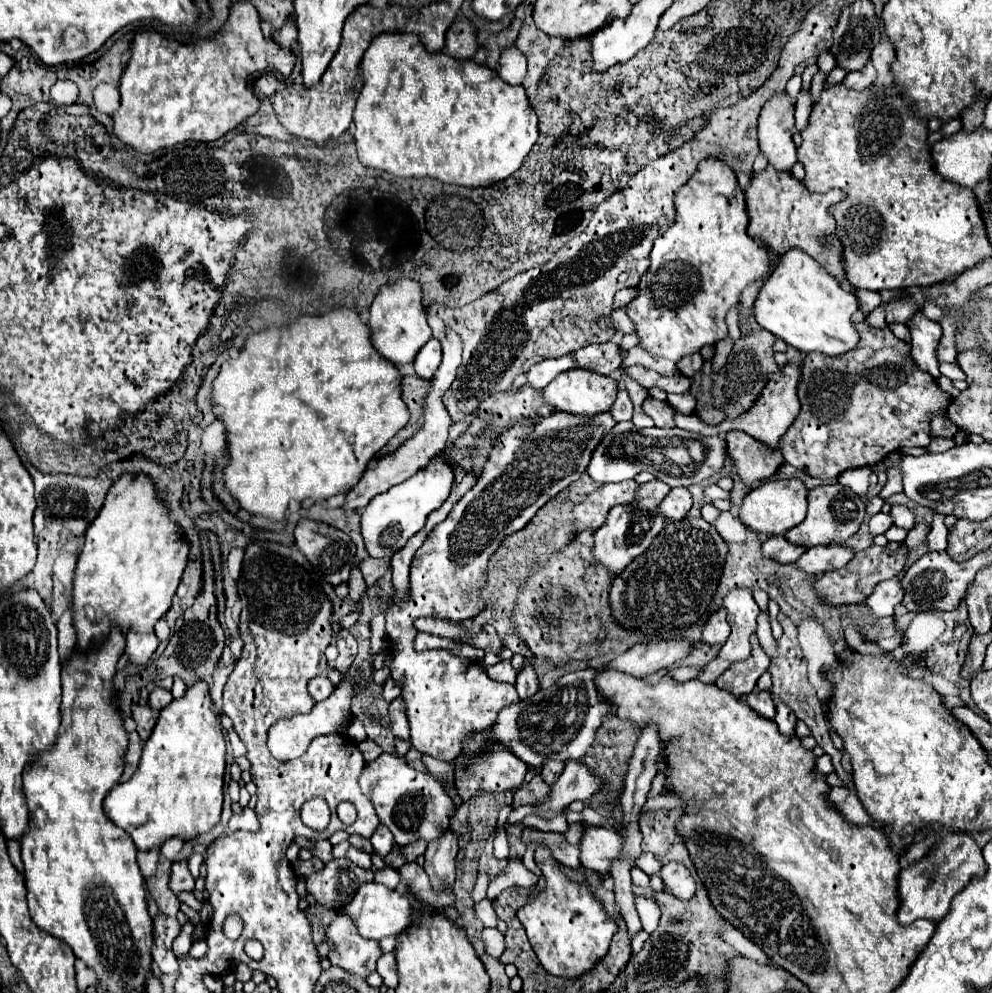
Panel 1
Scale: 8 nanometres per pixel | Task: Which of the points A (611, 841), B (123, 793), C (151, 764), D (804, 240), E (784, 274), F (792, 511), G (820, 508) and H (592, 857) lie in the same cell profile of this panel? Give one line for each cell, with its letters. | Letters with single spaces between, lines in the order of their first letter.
A H
B C
D
E
F
G

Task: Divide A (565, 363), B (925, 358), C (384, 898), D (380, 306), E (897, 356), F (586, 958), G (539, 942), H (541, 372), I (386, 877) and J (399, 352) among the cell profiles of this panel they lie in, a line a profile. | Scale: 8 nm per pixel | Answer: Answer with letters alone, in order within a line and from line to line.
A H
B
C
D J
E
F G
I

